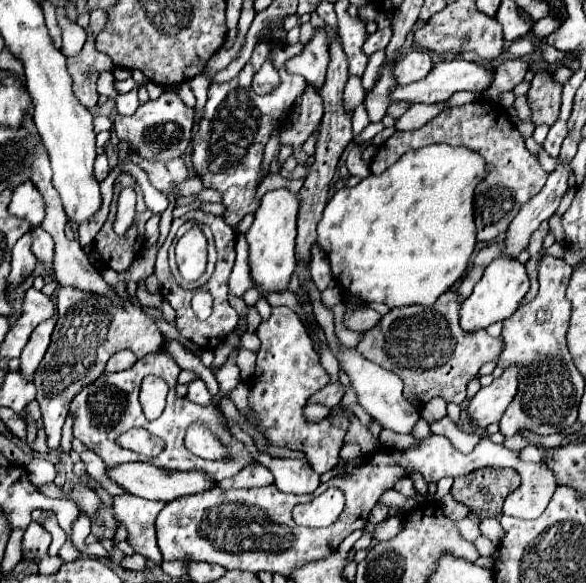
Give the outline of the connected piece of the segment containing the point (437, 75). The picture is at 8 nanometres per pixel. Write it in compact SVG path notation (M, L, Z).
M451 60L451 62L439 62L431 68L431 72L419 80L419 82L411 82L407 86L397 86L395 90L391 90L389 100L391 102L419 102L419 104L437 104L437 102L447 102L455 92L459 90L469 90L469 92L485 92L493 82L493 74L481 66L477 66L475 62L467 62L467 60Z

